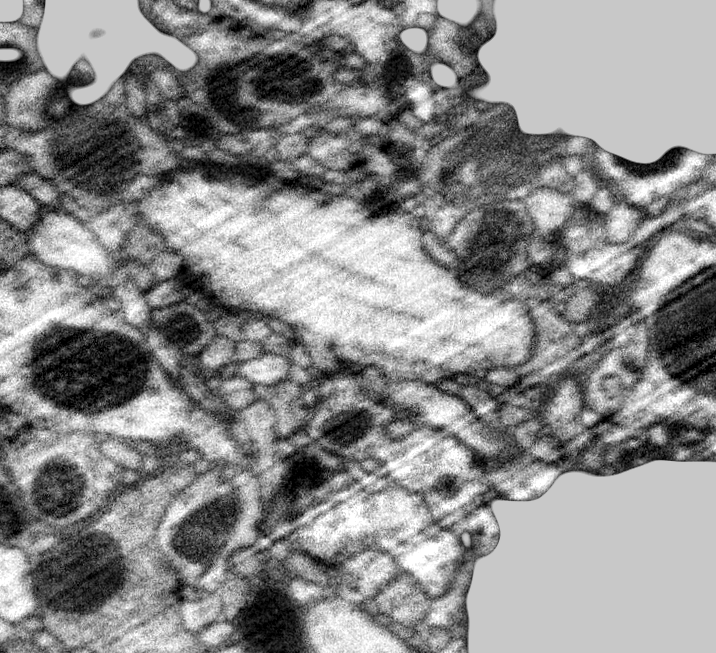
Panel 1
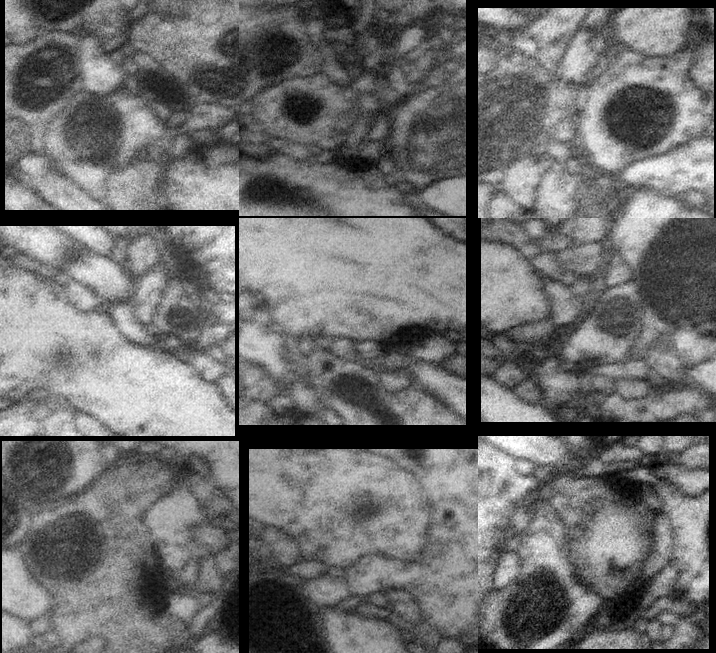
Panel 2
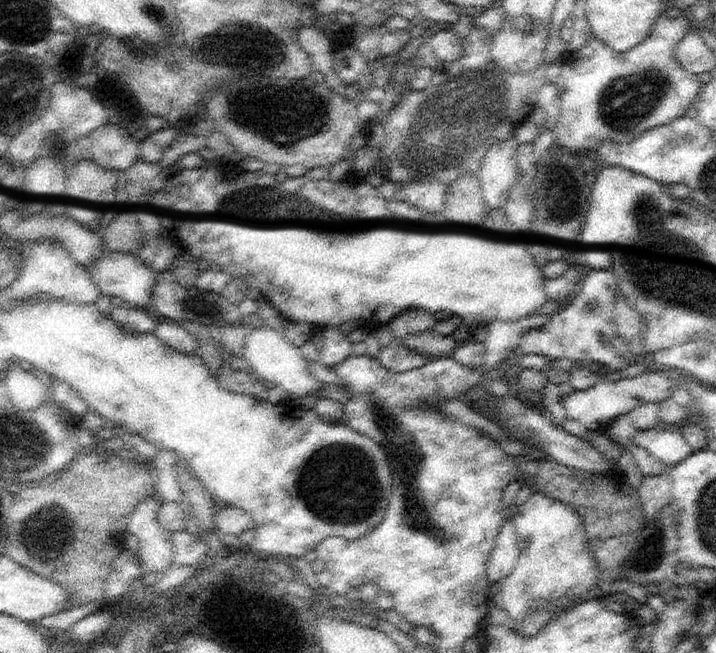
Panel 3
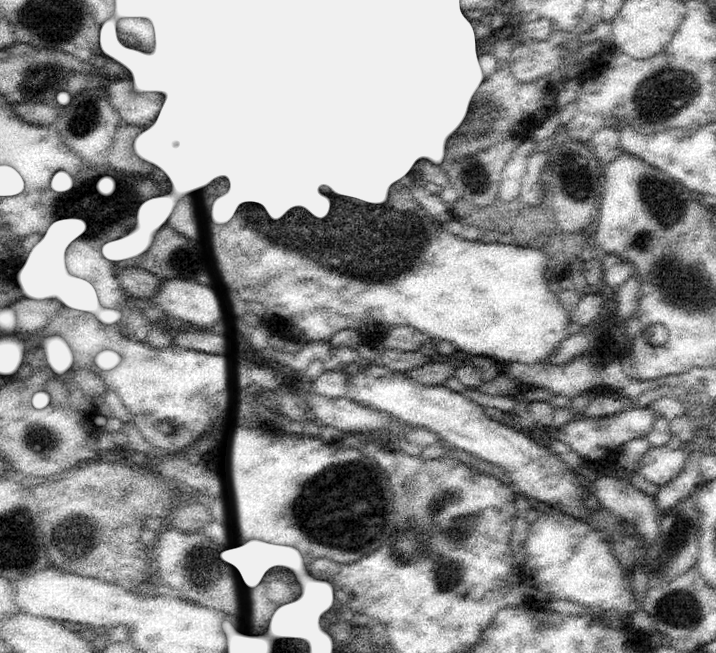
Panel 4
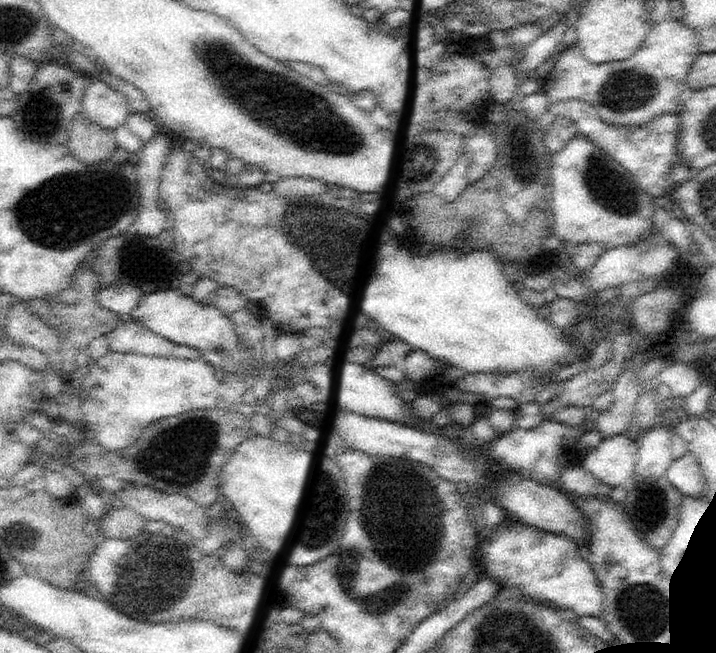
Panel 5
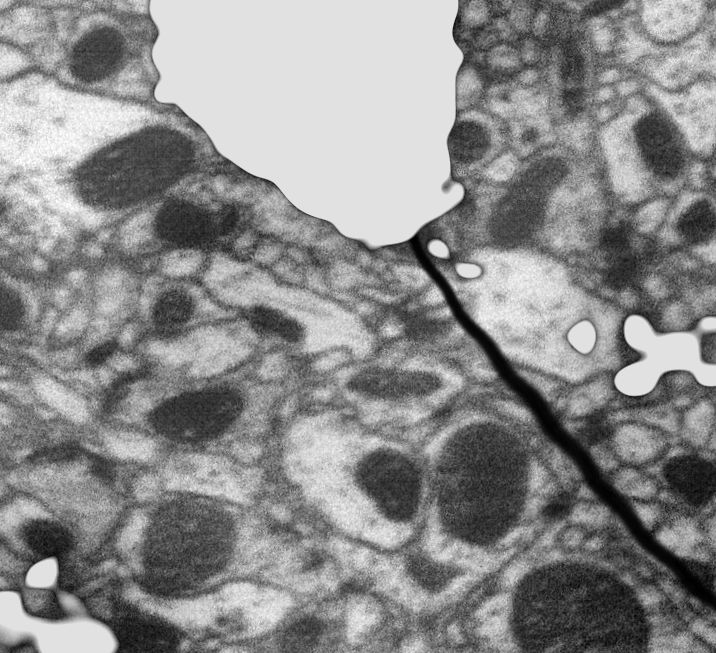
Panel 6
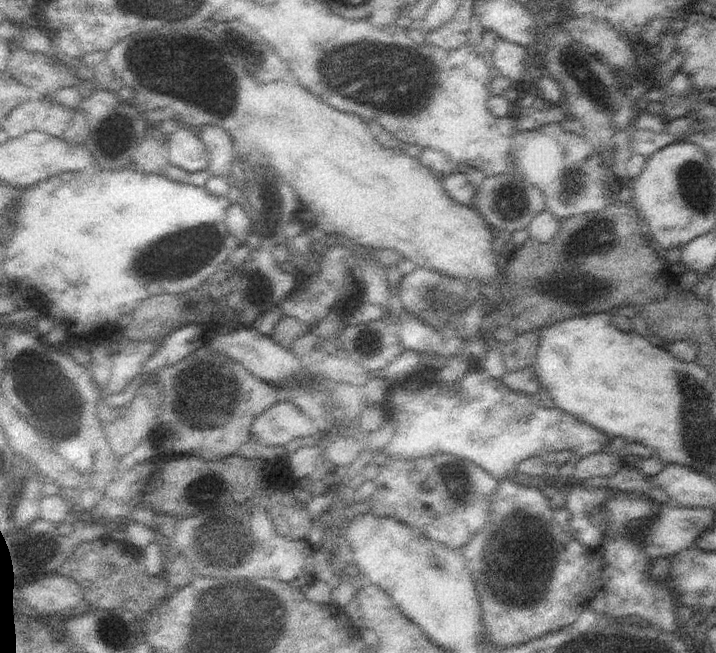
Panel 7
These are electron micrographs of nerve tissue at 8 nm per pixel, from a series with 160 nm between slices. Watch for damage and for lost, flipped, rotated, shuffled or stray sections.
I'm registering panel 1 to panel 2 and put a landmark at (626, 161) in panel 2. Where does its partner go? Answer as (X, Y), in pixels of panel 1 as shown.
(648, 191)

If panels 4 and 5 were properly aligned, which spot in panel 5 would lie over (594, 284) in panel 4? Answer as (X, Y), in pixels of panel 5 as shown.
(554, 284)

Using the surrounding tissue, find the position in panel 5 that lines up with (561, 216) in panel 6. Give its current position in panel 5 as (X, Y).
(501, 236)

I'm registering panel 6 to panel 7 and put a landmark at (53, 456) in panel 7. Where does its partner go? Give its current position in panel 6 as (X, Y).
(9, 368)

